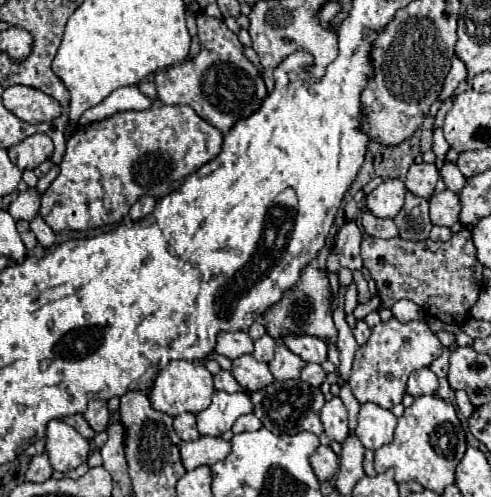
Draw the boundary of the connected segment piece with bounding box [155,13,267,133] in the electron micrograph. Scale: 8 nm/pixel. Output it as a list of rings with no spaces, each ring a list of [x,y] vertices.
[[[205,13],[197,15],[201,51],[197,57],[187,59],[179,65],[161,69],[155,73],[157,95],[167,105],[189,105],[199,117],[215,125],[219,131],[227,133],[235,121],[247,119],[259,109],[267,89],[263,85],[259,69],[243,55],[243,45],[237,35],[227,29],[223,19],[209,17]]]

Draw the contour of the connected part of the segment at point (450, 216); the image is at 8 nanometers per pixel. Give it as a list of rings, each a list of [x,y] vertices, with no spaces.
[[[445,189],[431,197],[431,223],[451,227],[459,221],[459,195]]]

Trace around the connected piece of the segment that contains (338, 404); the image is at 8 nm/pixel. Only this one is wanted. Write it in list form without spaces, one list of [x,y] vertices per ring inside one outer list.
[[[333,397],[331,401],[327,401],[321,409],[321,421],[323,421],[323,427],[325,427],[325,435],[331,439],[331,441],[337,441],[337,443],[343,443],[347,439],[347,409],[343,405],[343,401],[339,397]]]

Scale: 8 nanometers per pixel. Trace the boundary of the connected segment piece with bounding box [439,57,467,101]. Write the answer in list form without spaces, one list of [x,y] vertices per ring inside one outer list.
[[[453,57],[453,65],[451,65],[451,71],[449,75],[445,77],[445,83],[443,83],[443,91],[439,95],[441,101],[447,101],[453,91],[457,89],[457,85],[467,77],[467,67],[463,65],[463,61],[459,61],[459,57]]]

